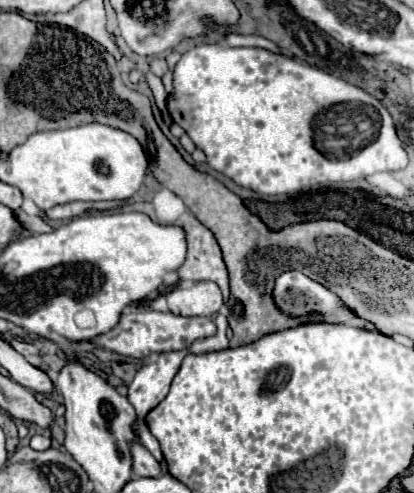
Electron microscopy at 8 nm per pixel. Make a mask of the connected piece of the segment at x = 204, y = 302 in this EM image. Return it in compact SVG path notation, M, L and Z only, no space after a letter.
M196 282L192 286L180 286L166 294L168 308L180 316L212 316L224 300L220 288L214 282Z

